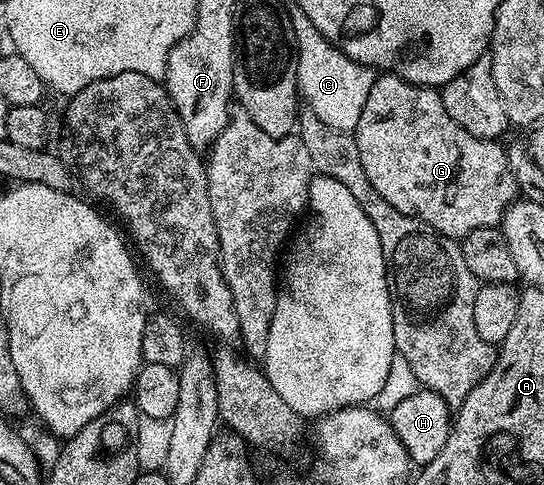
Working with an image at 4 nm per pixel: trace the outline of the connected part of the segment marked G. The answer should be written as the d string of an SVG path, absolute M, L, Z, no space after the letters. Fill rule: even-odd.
M392 74L378 75L377 80L371 86L371 94L367 94L367 103L363 105L363 115L359 117L355 139L359 150L359 162L363 162L363 174L367 174L367 182L371 182L371 186L375 186L375 190L380 196L391 206L395 206L395 210L408 216L418 216L424 224L429 224L436 232L441 232L458 242L467 234L471 234L471 230L498 227L502 218L505 217L505 211L514 200L518 199L517 177L513 176L509 169L506 149L500 148L502 145L498 141L480 140L467 134L467 130L463 130L463 126L459 126L459 122L455 122L455 118L451 118L451 114L447 114L441 101L440 91L436 88L423 88L419 84L412 84Z

